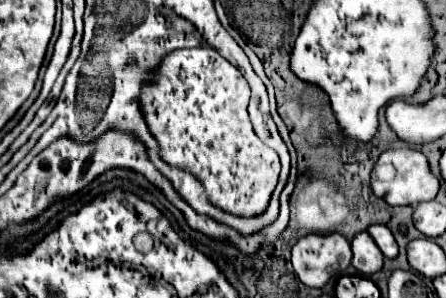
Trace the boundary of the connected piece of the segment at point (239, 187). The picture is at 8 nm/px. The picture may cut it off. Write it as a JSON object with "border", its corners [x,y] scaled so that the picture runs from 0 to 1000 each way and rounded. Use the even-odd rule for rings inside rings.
{"border":[[[446,158],[446,164],[397,164],[365,198],[357,225],[352,272],[334,285],[316,326],[321,372],[330,393],[330,419],[339,446],[361,487],[361,520],[374,547],[388,547],[415,574],[437,581],[460,621],[473,674],[518,708],[527,721],[567,728],[594,708],[603,661],[621,621],[626,594],[626,527],[612,500],[603,500],[572,446],[554,386],[558,346],[558,285],[549,258],[482,164]]]}

